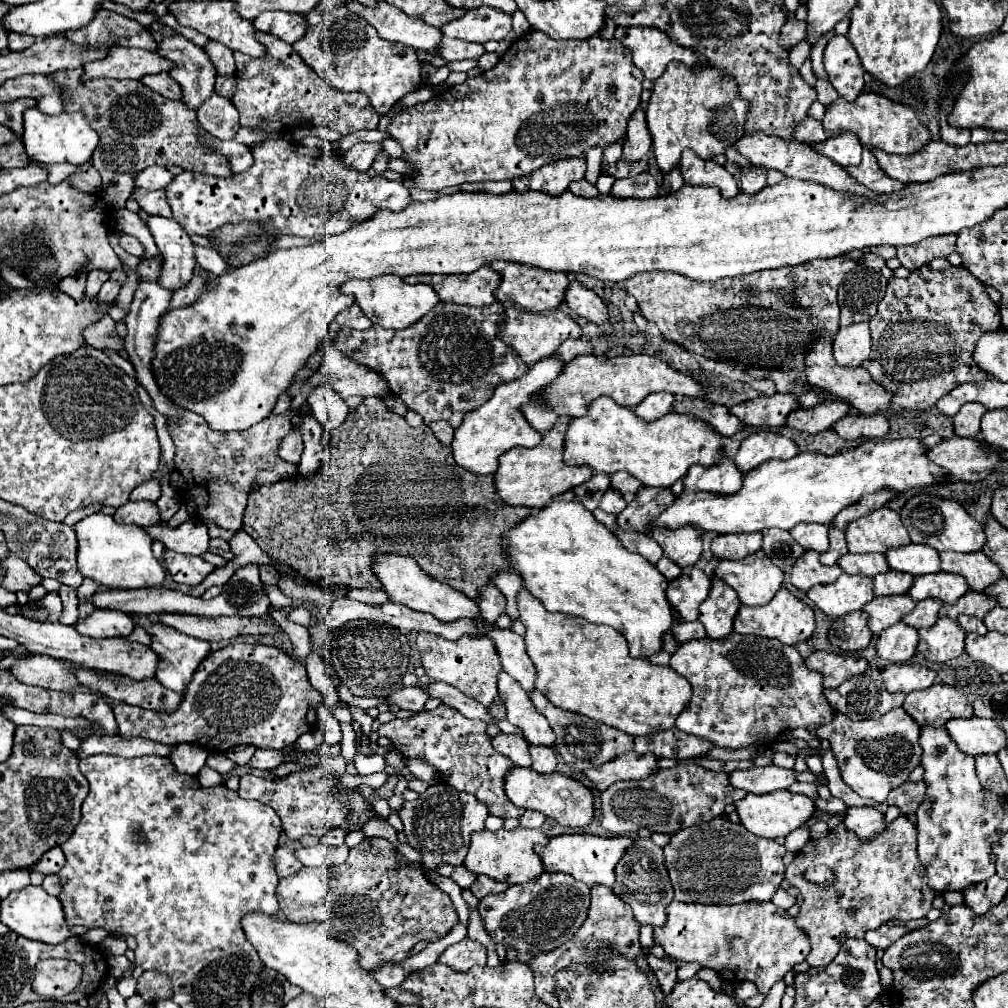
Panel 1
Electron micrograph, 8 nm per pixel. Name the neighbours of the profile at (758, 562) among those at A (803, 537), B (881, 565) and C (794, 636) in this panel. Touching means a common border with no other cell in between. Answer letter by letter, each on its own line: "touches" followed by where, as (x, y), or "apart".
A: apart
B: apart
C: touches (762, 604)

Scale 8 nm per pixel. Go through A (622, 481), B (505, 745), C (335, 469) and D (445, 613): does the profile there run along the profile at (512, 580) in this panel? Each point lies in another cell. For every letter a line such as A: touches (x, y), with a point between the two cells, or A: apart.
A: apart
B: apart
C: touches (501, 572)
D: apart

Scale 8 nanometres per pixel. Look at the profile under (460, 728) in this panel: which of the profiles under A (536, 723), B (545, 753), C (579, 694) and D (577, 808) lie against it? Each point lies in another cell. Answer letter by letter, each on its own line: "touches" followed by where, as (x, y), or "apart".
A: apart
B: apart
C: apart
D: touches (506, 793)

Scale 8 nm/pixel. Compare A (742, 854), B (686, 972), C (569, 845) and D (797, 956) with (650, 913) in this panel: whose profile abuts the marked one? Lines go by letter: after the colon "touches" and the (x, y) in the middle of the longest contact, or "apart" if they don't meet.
A: touches (668, 873)
B: apart
C: touches (617, 862)
D: touches (665, 915)

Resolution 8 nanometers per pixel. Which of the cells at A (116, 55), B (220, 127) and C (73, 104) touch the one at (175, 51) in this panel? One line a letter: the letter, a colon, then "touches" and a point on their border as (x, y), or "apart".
A: touches (168, 60)
B: touches (204, 100)
C: touches (187, 106)

